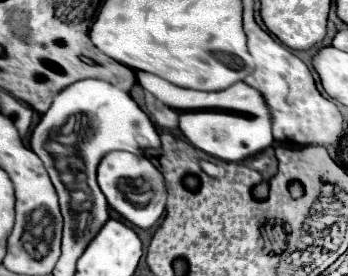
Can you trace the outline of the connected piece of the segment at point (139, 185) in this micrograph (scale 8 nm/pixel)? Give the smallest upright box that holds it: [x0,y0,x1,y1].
[98,151,166,229]

